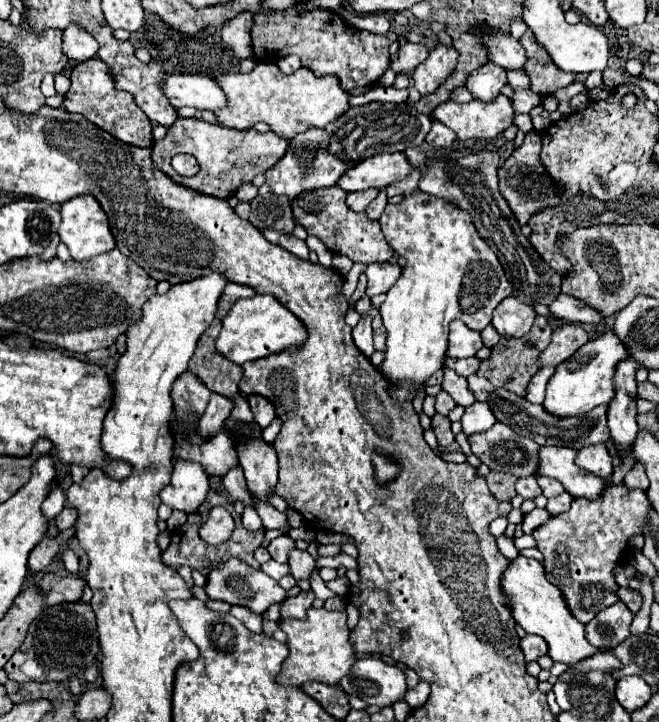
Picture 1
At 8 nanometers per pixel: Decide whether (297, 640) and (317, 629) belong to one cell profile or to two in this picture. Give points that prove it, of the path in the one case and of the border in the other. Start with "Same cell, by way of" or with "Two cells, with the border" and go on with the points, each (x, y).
Same cell, by way of (307, 636)

